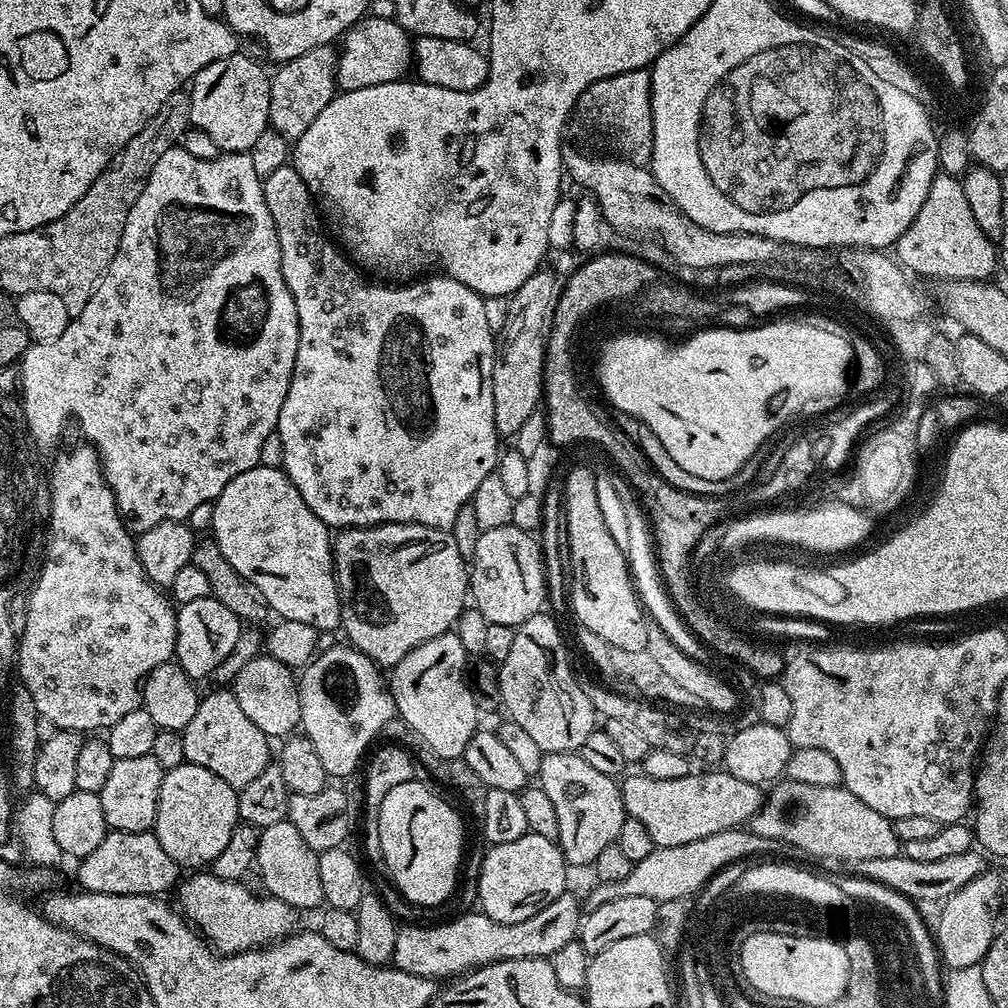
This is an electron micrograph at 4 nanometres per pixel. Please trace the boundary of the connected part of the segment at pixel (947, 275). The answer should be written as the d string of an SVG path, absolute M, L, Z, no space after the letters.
M940 172L932 179L922 210L894 245L894 256L901 268L920 276L950 280L983 280L998 268L998 248L978 227L966 202L966 190L957 177Z

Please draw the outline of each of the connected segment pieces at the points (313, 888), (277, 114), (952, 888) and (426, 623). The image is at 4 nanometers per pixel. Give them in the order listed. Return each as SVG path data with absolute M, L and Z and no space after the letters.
M290 821L274 822L274 826L263 828L254 868L257 873L260 871L260 880L264 883L263 891L286 902L286 906L303 910L324 904L322 881L318 874L318 854L313 848L306 846L302 834L298 834L298 829Z
M319 44L298 58L283 61L277 72L270 76L270 114L268 122L271 131L285 136L288 142L294 142L306 134L310 122L326 110L326 106L338 95L336 87L336 61L338 52L333 45Z
M980 850L938 858L938 862L914 862L914 858L901 854L894 858L857 860L854 868L856 868L855 875L859 879L893 888L900 896L906 896L913 902L943 902L984 873L986 870L984 860L986 861L985 853Z
M379 524L369 528L341 528L335 533L332 545L332 559L336 561L336 585L340 595L340 622L342 632L345 632L347 643L357 648L362 654L371 658L377 666L384 670L391 670L396 667L410 650L422 646L422 642L430 642L430 638L438 638L443 632L449 631L460 619L461 613L466 608L469 599L469 573L470 568L466 558L458 550L458 542L454 542L451 531L443 528L431 528L421 524Z

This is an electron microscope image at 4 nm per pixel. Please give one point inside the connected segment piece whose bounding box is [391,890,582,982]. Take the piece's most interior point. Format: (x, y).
(470, 942)

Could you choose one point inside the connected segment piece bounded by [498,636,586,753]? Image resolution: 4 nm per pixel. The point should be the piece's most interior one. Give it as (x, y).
(526, 691)

